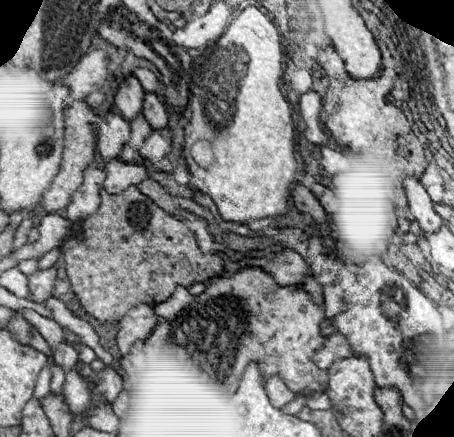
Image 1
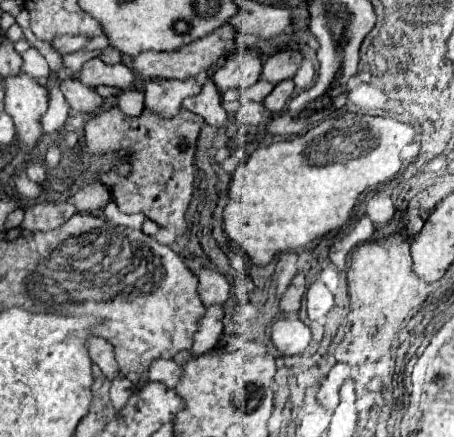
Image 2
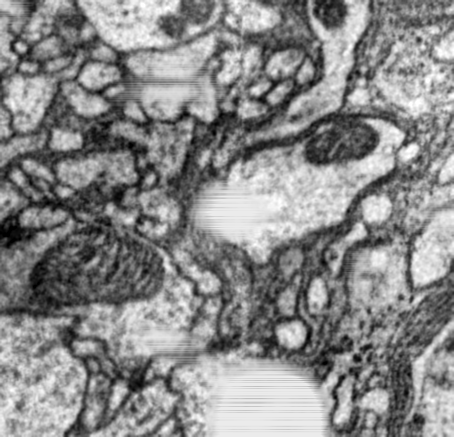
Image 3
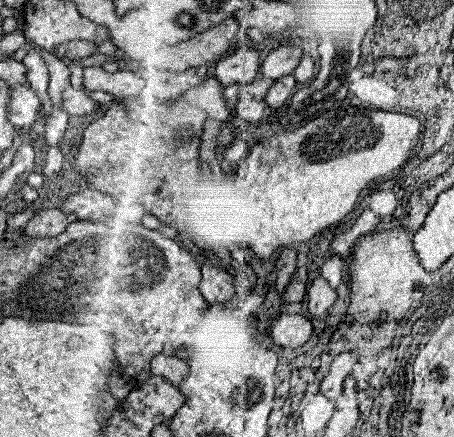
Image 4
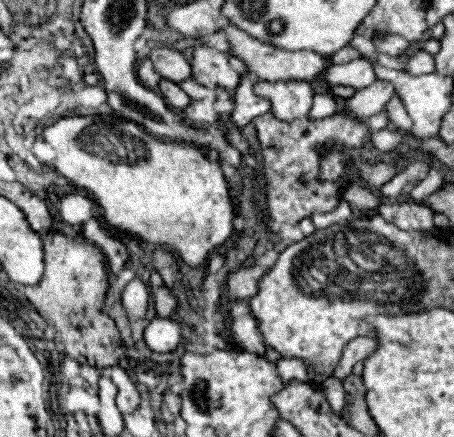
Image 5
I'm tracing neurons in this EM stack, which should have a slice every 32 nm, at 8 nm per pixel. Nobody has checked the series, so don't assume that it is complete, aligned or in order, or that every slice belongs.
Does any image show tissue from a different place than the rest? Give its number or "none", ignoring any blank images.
none

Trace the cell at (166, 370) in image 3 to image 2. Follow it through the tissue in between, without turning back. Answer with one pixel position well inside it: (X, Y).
(166, 371)

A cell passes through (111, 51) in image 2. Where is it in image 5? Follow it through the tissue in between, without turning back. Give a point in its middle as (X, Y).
(347, 54)

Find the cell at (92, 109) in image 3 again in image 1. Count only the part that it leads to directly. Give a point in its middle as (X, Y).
(42, 283)

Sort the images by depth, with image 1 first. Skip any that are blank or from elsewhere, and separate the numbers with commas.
1, 4, 2, 5, 3

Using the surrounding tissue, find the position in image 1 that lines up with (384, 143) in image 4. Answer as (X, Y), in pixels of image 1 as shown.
(252, 50)

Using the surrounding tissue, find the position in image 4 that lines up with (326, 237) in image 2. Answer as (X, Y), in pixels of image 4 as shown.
(327, 230)

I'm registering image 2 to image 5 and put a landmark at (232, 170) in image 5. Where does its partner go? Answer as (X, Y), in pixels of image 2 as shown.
(221, 170)

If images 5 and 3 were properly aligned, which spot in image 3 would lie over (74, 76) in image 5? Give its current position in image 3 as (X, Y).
(379, 76)

